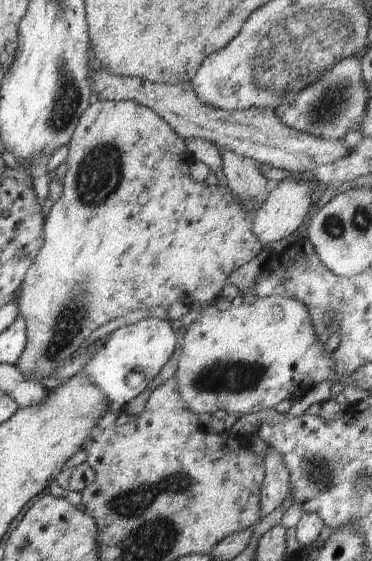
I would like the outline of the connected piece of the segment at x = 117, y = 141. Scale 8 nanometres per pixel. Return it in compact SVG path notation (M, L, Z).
M99 100L89 104L89 107L81 114L71 141L69 141L69 153L65 160L67 172L63 181L63 193L55 201L44 221L43 239L45 243L36 253L33 265L29 267L21 284L19 296L16 298L19 315L25 319L27 326L27 343L16 363L24 378L39 382L43 377L55 375L57 367L63 361L71 359L73 353L81 347L81 343L84 343L95 329L117 317L131 313L131 311L150 310L161 305L169 308L170 305L179 301L191 305L215 304L217 295L226 285L225 281L229 275L261 253L263 246L253 235L253 219L255 219L256 212L247 211L245 205L241 205L241 201L237 197L233 197L227 184L208 185L205 181L195 181L189 171L189 159L187 159L189 146L189 143L169 127L164 118L133 100Z

